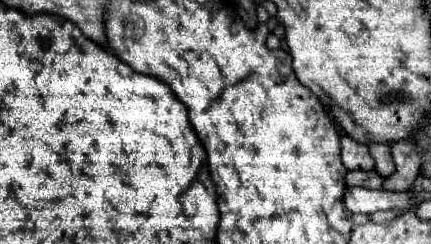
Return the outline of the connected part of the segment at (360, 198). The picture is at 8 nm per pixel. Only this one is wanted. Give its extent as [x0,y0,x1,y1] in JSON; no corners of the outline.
[345,188,415,214]

